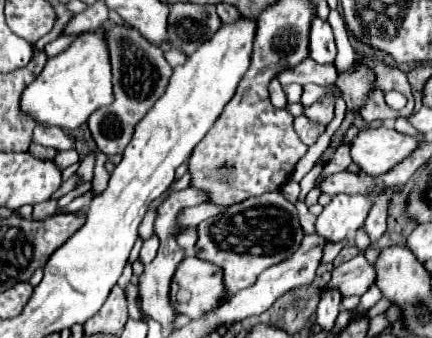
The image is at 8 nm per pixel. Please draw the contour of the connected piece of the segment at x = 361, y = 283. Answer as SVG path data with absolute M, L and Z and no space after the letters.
M357 255L335 267L329 283L325 283L319 291L323 293L329 289L339 289L341 297L351 297L351 295L363 295L371 283L375 283L373 265L367 263L363 255Z

